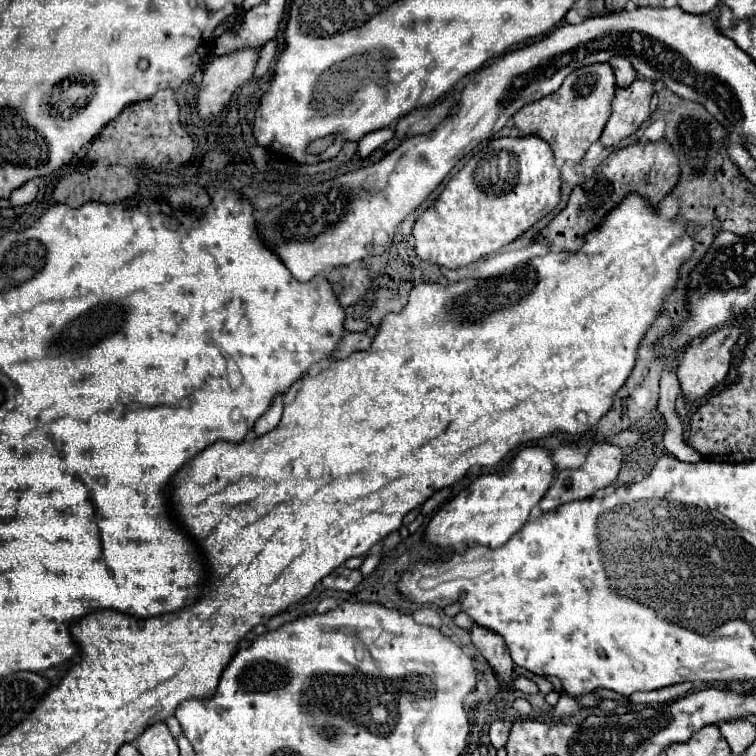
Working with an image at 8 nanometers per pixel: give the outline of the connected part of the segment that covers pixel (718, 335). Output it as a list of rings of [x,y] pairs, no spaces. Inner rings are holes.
[[[746,319],[734,321],[732,325],[724,325],[724,327],[716,329],[714,333],[710,333],[706,339],[702,339],[700,345],[690,345],[686,349],[684,359],[678,365],[678,373],[676,375],[678,375],[680,389],[682,389],[682,395],[684,395],[688,405],[702,401],[708,395],[708,391],[712,387],[716,387],[728,375],[728,369],[730,369],[730,349],[732,349],[732,345],[736,343],[736,339],[740,335],[740,329],[742,329],[744,321]]]

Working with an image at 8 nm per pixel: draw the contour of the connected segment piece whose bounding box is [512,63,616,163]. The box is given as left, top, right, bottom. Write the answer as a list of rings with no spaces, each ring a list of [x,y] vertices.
[[[594,63],[594,65],[580,67],[564,79],[560,89],[520,109],[512,117],[514,127],[520,131],[520,137],[536,135],[544,139],[552,147],[554,159],[558,163],[566,163],[566,161],[580,163],[588,147],[596,143],[602,135],[602,129],[610,117],[610,103],[614,99],[614,89],[616,89],[616,81],[614,81],[612,67],[608,63]]]

